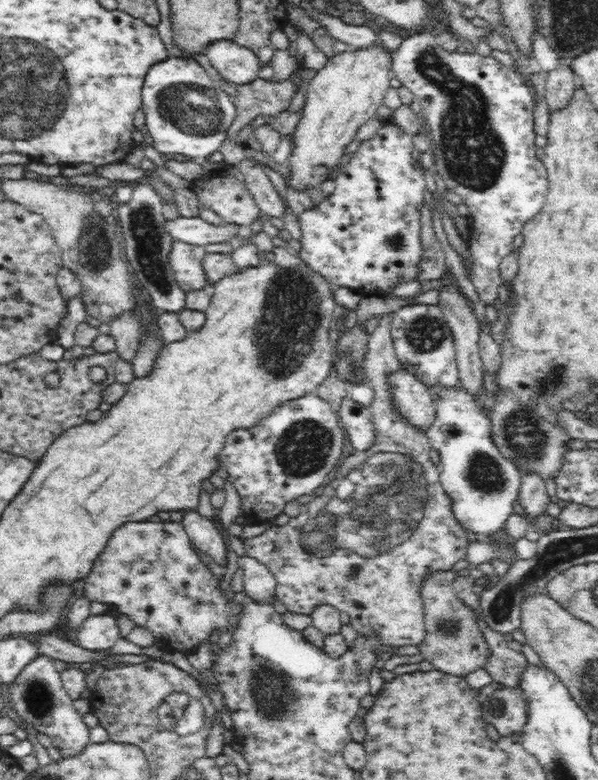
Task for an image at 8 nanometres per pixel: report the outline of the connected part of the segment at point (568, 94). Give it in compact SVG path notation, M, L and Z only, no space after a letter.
M561 61L560 66L554 71L549 71L545 80L546 104L549 110L556 111L566 108L574 96L574 92L580 88L578 80L571 65Z

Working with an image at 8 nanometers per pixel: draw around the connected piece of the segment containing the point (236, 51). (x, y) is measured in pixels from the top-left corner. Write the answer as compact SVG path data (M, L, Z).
M218 40L207 48L205 55L208 56L211 65L221 76L236 85L250 84L258 78L258 72L262 66L259 56L249 48L240 46L235 40Z

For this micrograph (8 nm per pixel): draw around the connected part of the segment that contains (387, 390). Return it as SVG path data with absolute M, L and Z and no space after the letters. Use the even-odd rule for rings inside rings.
M388 313L382 314L378 317L376 328L367 338L367 349L360 364L363 374L365 375L365 382L367 382L375 392L374 402L372 402L372 406L369 408L372 413L376 433L376 441L374 442L374 445L370 449L366 449L362 452L356 451L354 454L346 457L344 461L338 464L336 467L337 472L335 477L328 481L328 486L326 486L326 484L322 486L322 488L324 488L324 494L322 494L322 496L318 496L318 498L314 498L314 502L304 504L304 514L302 514L302 518L294 518L292 522L289 522L286 525L271 525L271 527L266 529L262 534L243 539L242 541L245 553L248 556L254 557L268 565L270 571L274 574L277 580L277 585L275 586L275 597L278 598L284 606L286 606L288 611L308 615L315 606L329 604L340 610L340 612L346 612L346 614L349 614L350 624L352 624L359 634L374 632L376 636L381 638L384 646L391 648L402 646L418 647L426 636L424 620L425 610L423 605L424 599L422 596L424 580L427 580L428 576L432 576L436 571L452 570L452 566L454 566L456 562L466 559L469 541L467 539L465 529L454 516L450 497L442 488L439 465L432 464L430 460L432 444L430 443L427 429L416 427L416 425L410 423L406 417L402 416L400 409L398 409L398 407L396 407L396 403L394 403L392 385L388 382L390 382L390 374L394 374L394 372L401 370L401 365L395 354L393 340L390 334L390 316L391 314ZM296 526L306 527L302 531L298 531L295 529ZM352 567L358 567L358 574L356 574L354 578L349 576L349 570Z

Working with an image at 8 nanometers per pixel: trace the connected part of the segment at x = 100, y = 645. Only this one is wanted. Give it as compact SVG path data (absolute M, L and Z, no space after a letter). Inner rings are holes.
M108 613L90 615L78 628L78 645L85 650L109 651L120 640L116 617Z

